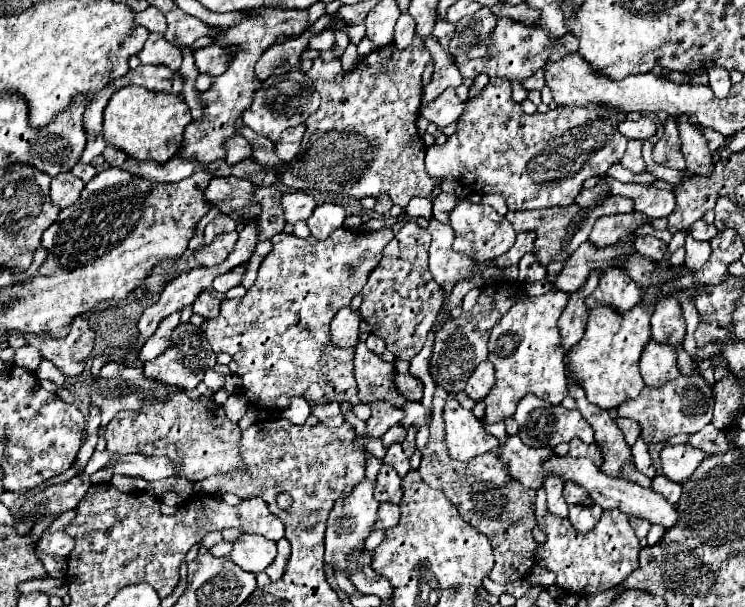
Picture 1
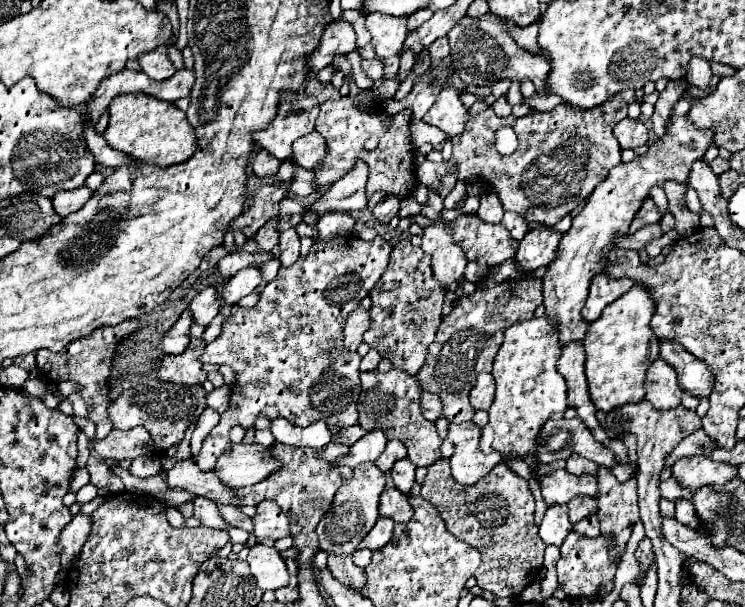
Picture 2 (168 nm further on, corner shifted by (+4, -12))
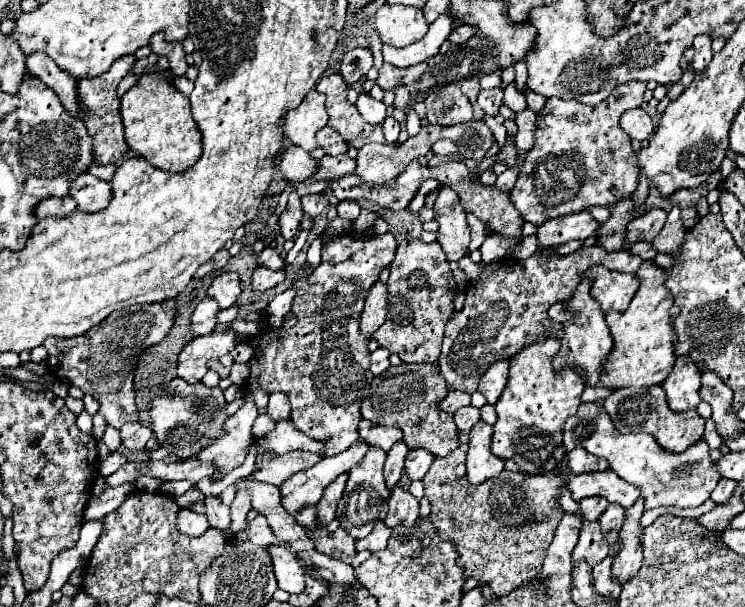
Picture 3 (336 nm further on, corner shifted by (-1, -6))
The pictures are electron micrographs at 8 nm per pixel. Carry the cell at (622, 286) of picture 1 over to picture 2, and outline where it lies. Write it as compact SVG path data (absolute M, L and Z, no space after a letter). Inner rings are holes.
M597 274L591 280L591 288L589 288L589 296L587 302L581 310L583 320L593 322L599 318L599 314L603 312L603 308L607 304L611 304L613 300L617 300L619 296L623 296L627 290L631 290L635 286L633 280L629 278L609 278L605 274Z

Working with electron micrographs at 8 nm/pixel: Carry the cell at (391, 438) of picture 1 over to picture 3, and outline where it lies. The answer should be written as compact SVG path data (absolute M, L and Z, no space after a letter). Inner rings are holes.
M396 442L392 446L392 450L388 452L388 458L386 458L386 464L384 464L384 478L386 478L386 486L390 490L400 482L400 478L404 474L406 454L408 454L408 446L404 442Z

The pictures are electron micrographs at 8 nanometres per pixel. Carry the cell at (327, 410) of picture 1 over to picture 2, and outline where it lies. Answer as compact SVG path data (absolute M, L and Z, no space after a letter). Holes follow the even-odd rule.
M355 424L355 426L351 426L351 428L343 428L343 430L339 430L339 434L333 438L333 442L351 446L351 444L355 444L363 434L365 434L365 430L363 430L359 424Z

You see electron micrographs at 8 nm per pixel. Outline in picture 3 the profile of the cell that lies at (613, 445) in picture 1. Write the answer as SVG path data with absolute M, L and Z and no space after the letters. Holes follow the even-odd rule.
M636 500L632 508L626 508L626 520L620 530L620 542L622 550L616 556L612 564L612 578L620 584L626 584L630 578L634 578L642 564L642 546L640 546L640 518L644 512L644 500Z

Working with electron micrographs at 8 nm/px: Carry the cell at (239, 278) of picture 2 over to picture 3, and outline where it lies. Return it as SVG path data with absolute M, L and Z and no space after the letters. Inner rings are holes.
M260 266L260 268L256 268L256 272L252 276L252 288L256 292L266 292L284 280L286 280L286 274L282 270L270 270L270 268Z

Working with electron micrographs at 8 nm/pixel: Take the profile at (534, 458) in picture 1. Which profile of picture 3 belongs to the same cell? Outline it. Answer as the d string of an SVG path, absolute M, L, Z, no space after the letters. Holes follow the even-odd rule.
M610 468L604 472L592 472L592 474L578 474L578 476L570 474L568 490L572 492L574 500L582 500L586 496L600 496L600 498L606 498L608 502L618 502L624 508L632 506L636 498L642 496L642 490L638 486L624 482Z

